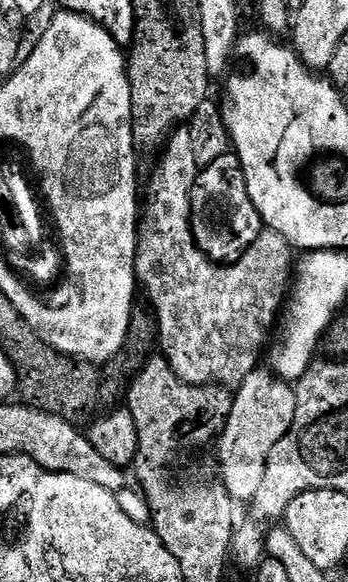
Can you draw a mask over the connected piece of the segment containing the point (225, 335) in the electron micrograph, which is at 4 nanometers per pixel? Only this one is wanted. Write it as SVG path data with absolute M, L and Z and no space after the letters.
M176 129L168 137L161 153L163 159L151 178L151 191L145 194L139 224L139 249L135 252L138 285L143 294L147 293L157 323L157 346L159 350L163 349L160 350L162 357L167 359L181 381L195 386L238 388L258 371L255 369L259 366L259 357L271 338L275 321L278 318L280 321L283 301L286 298L288 301L293 286L293 245L281 232L264 228L256 241L259 250L255 250L255 254L245 254L242 261L234 265L219 265L211 261L194 242L191 227L191 197L201 167L194 156L190 129Z

